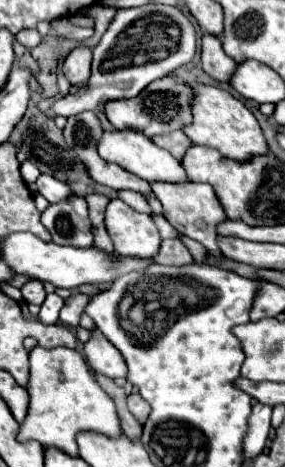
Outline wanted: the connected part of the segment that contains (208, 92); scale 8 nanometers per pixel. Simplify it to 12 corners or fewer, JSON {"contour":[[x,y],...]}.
{"contour":[[193,87],[195,145],[253,159],[269,145],[253,113],[223,89]]}

